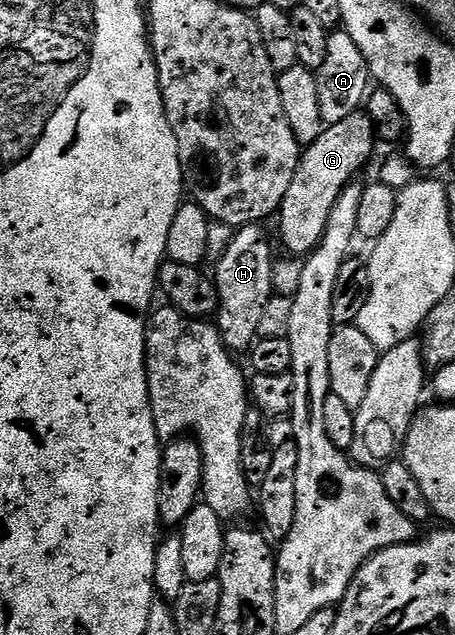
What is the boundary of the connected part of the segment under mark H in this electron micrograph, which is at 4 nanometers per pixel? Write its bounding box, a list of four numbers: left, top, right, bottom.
[214,225,274,353]

